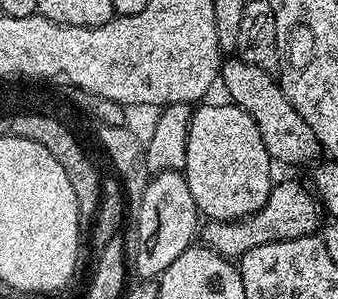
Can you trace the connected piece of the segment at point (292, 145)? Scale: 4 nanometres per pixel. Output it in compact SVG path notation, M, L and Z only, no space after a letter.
M235 55L222 62L221 85L227 88L227 93L231 96L228 97L230 104L244 109L257 123L257 131L261 131L261 140L265 143L265 151L269 151L272 162L310 166L320 160L321 146L317 135L313 135L313 127L309 127L309 123L301 119L297 107L289 103L285 91L272 74L261 71L261 67L253 67L253 63L245 63Z

